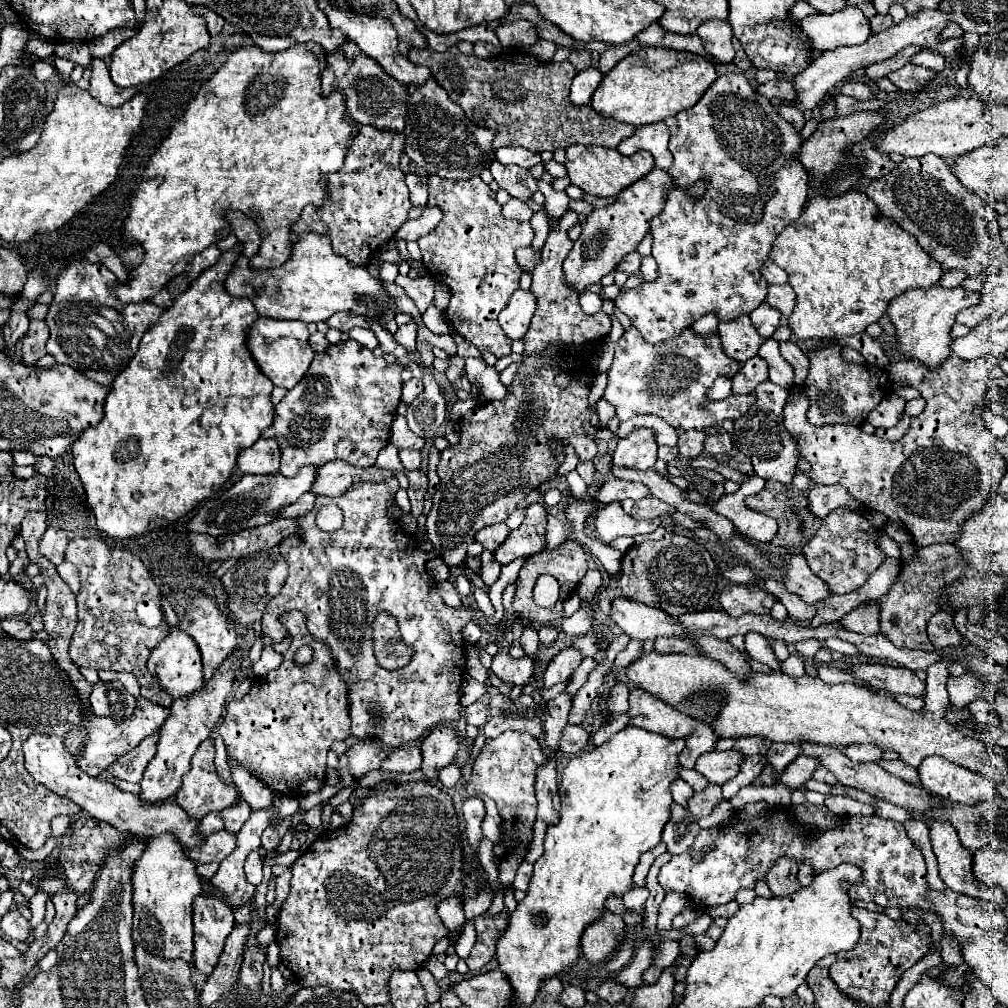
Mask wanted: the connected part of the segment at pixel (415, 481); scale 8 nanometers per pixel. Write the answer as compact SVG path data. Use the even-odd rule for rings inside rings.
M405 471L405 475L409 479L407 495L411 499L411 515L415 519L419 519L423 515L423 505L425 505L425 493L427 493L429 479L421 471Z

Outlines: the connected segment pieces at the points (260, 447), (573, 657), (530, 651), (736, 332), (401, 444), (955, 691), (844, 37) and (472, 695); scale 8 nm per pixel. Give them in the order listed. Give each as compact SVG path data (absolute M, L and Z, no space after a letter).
M259 439L239 453L237 467L249 475L271 475L279 471L279 457L275 439Z
M567 647L563 651L559 651L547 665L545 673L543 673L543 689L549 689L557 683L567 683L569 675L573 673L573 669L581 663L583 655L579 651L575 651L573 647Z
M527 625L525 629L523 629L523 635L521 635L521 647L523 647L523 651L529 655L529 657L533 657L535 653L537 653L537 649L539 649L539 639L537 639L537 629L533 627L533 625Z
M741 315L741 317L737 317L735 321L729 321L729 323L721 323L717 333L719 333L725 355L731 357L737 363L745 363L751 357L755 357L757 349L765 341L755 331L755 327L751 325L747 315Z
M397 415L395 421L393 421L393 425L391 425L391 437L389 437L389 441L391 441L397 449L405 449L405 447L409 447L409 449L421 449L423 443L425 443L421 437L417 437L417 435L407 427L405 417L401 417L401 415Z
M965 673L965 675L957 677L957 683L955 683L955 677L949 675L947 691L949 691L949 697L951 697L951 705L955 705L955 707L965 707L973 699L985 695L983 683L979 681L979 677L971 675L971 673Z
M847 7L829 15L807 15L799 21L799 31L807 37L811 47L821 53L845 45L859 45L871 35L869 21L857 7Z
M465 677L463 685L461 685L461 705L467 707L473 701L479 701L485 693L487 693L487 685L485 683L477 683L475 679Z

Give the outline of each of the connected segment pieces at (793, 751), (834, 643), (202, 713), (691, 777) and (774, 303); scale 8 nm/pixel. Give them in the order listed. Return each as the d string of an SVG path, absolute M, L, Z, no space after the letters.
M775 743L767 751L767 759L775 767L777 773L781 773L799 755L801 755L799 753L799 745L791 745L791 743Z
M827 639L825 645L831 649L831 651L839 651L839 653L845 653L845 655L851 655L855 653L853 645L847 643L847 641L841 641L841 639Z
M237 647L235 653L227 661L223 661L223 665L217 669L217 673L213 675L213 679L209 683L205 683L199 691L195 691L193 695L189 695L185 699L173 701L171 715L167 717L167 721L161 727L161 739L157 743L157 753L147 763L143 779L139 781L139 785L141 785L141 791L137 795L139 801L155 805L155 803L165 803L167 799L175 797L175 793L179 791L179 785L181 785L181 777L189 771L193 753L207 737L211 737L215 725L219 725L219 721L221 721L223 705L225 705L229 693L233 691L233 681L237 677L239 667L241 667L241 649Z
M679 767L679 777L681 777L681 779L685 779L685 781L693 787L693 791L703 791L703 789L707 787L707 779L705 779L701 773L693 771L693 769Z
M789 283L769 285L767 303L781 313L781 325L787 325L789 315L791 315L793 309L795 309L795 291L791 289Z

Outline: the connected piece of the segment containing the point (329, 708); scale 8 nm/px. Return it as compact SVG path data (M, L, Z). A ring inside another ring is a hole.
M285 613L281 623L291 633L291 647L283 655L283 663L271 673L255 677L241 701L227 703L219 735L229 757L243 765L251 777L259 779L275 795L287 793L301 799L325 785L325 757L331 743L351 735L349 699L345 681L333 667L329 647L311 637L303 613ZM301 645L313 649L311 663L295 663L295 653Z

